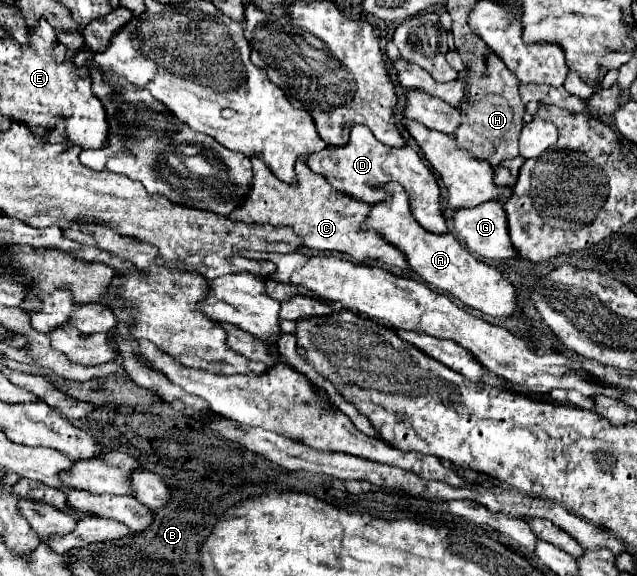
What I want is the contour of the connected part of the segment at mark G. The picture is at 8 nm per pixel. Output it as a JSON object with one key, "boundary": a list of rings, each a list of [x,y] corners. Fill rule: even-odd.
{"boundary":[[[486,202],[486,206],[454,210],[452,224],[456,236],[470,248],[470,252],[490,260],[516,256],[508,236],[506,212],[502,204]]]}

